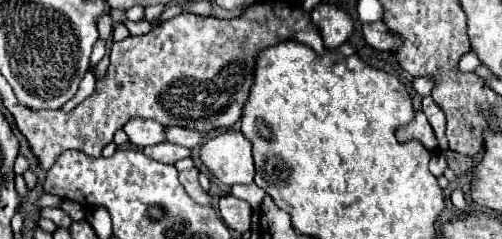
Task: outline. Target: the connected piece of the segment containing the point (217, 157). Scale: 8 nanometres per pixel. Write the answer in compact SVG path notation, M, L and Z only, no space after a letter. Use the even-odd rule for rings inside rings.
M225 131L211 137L201 147L201 161L225 185L253 183L251 145L241 131Z

